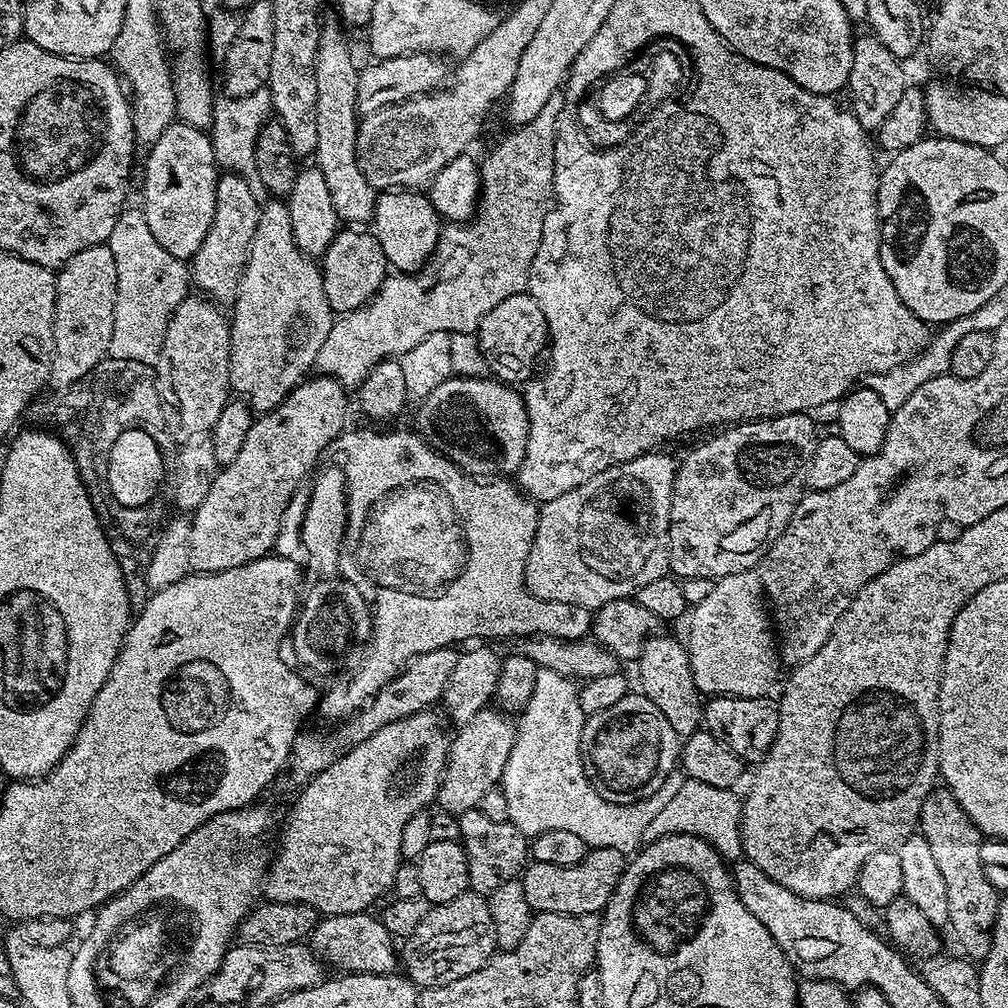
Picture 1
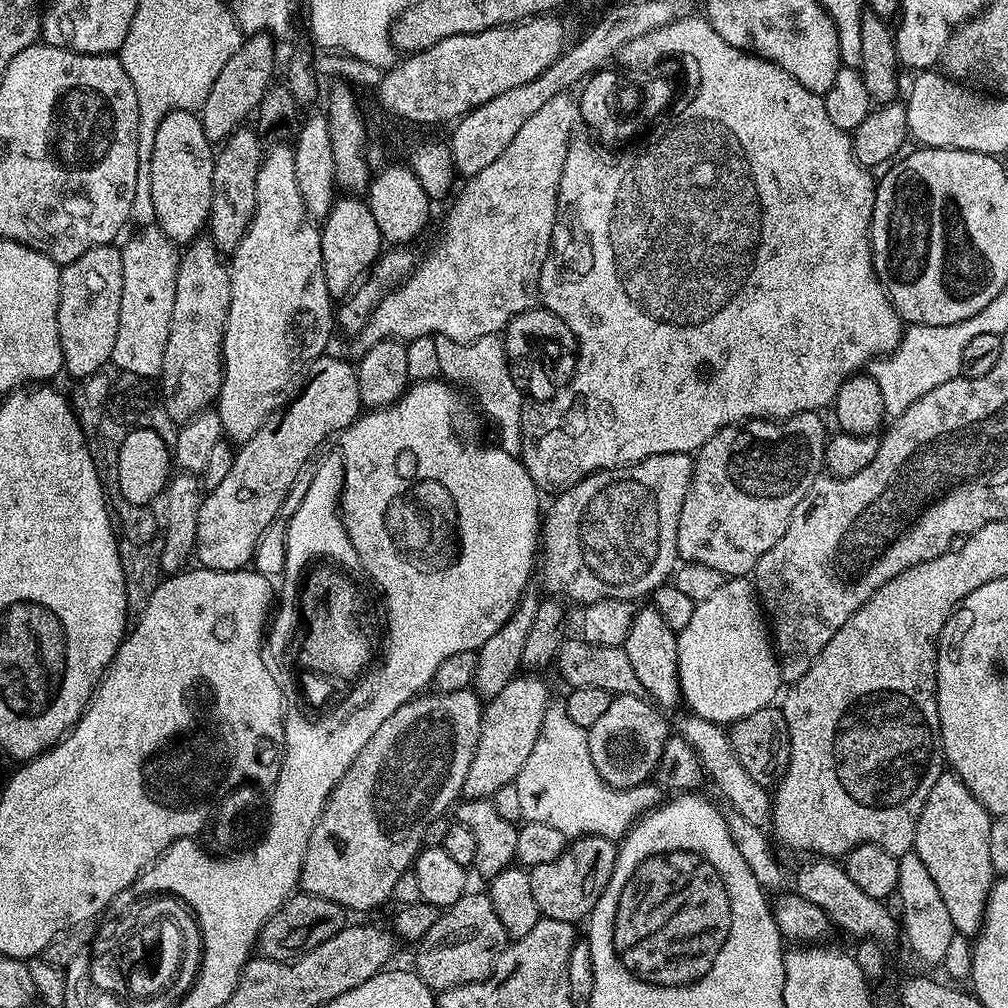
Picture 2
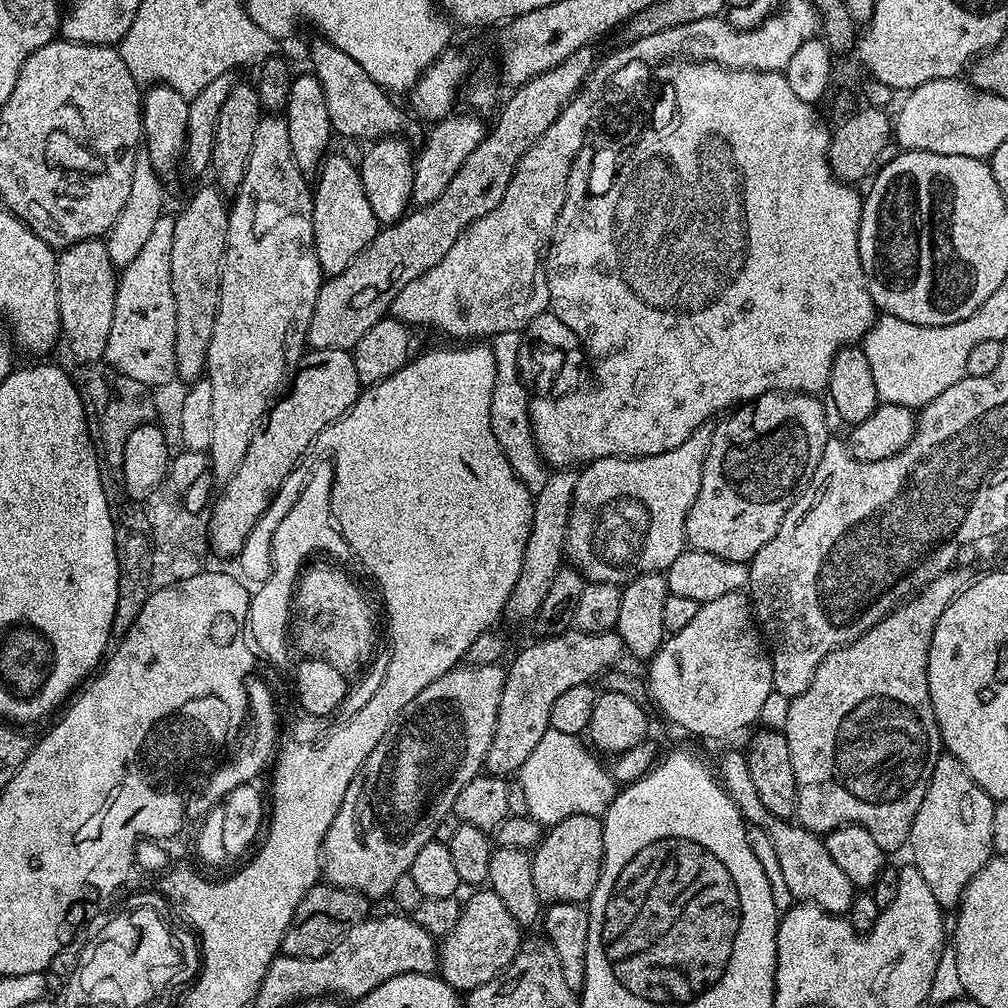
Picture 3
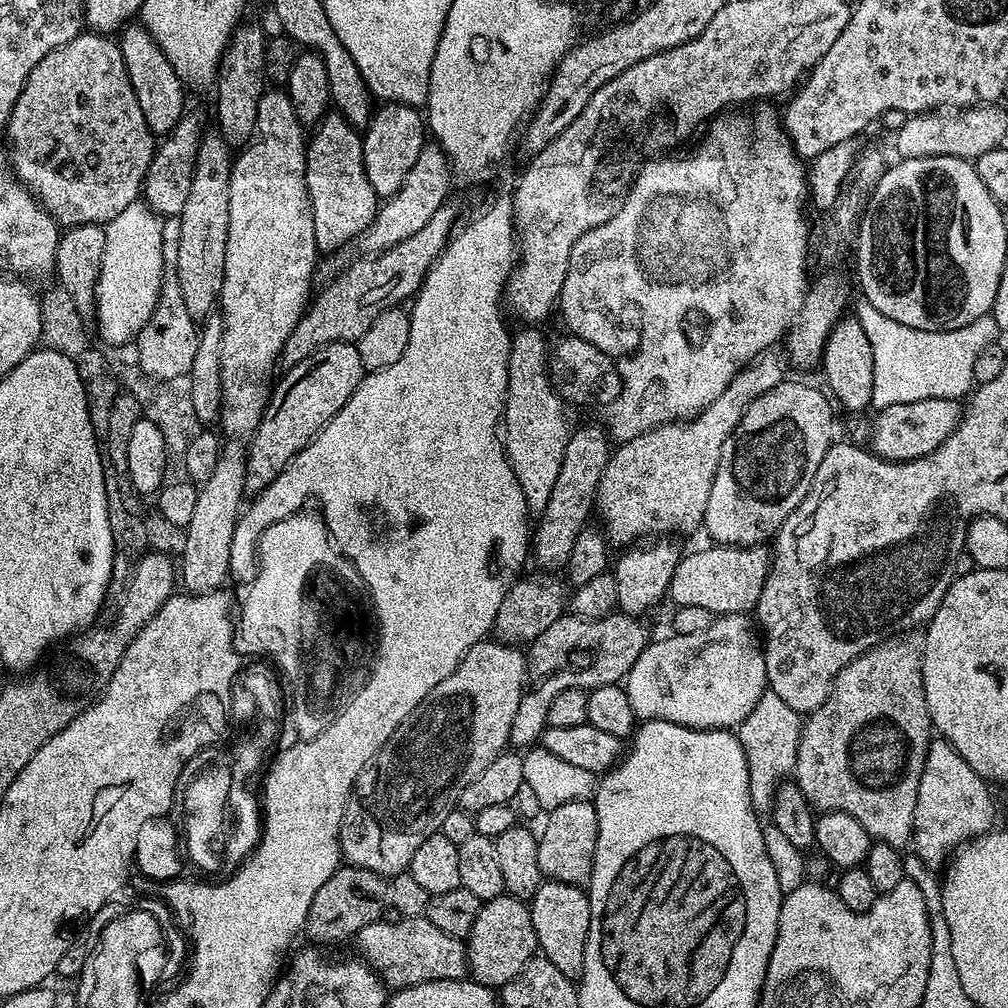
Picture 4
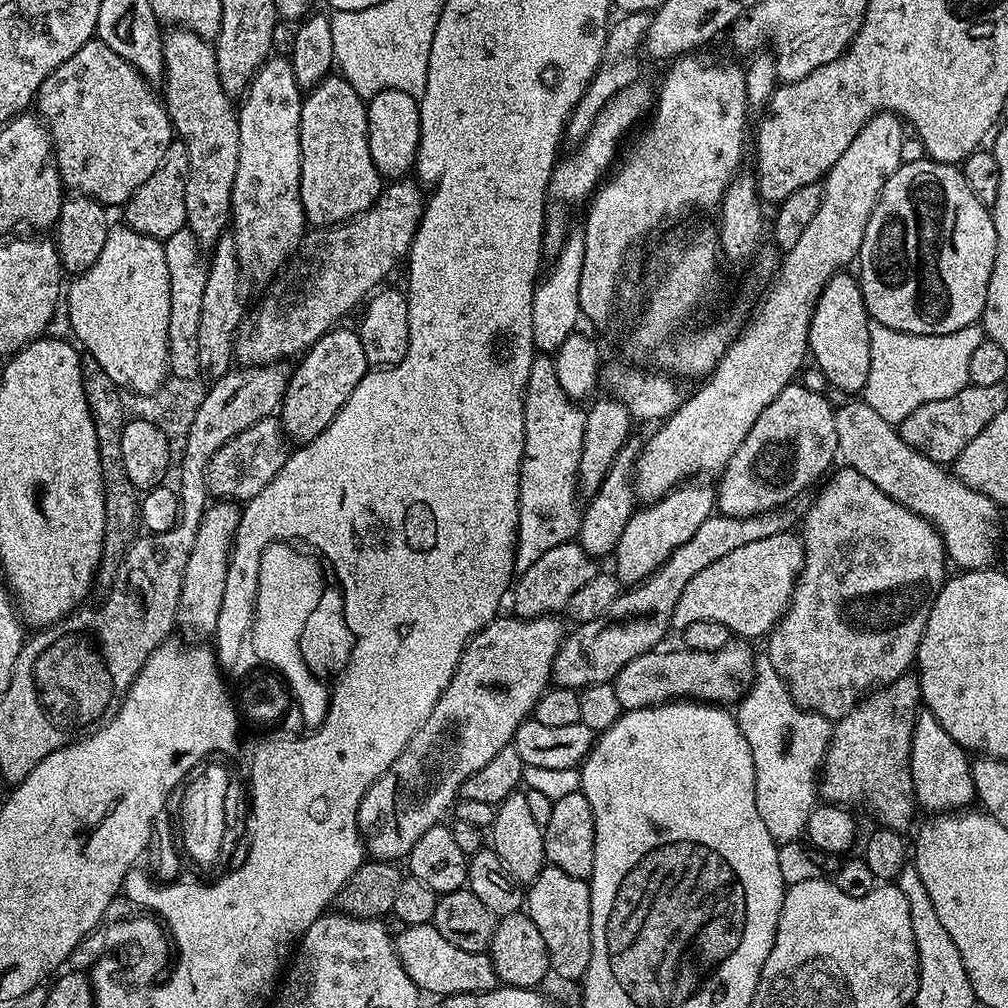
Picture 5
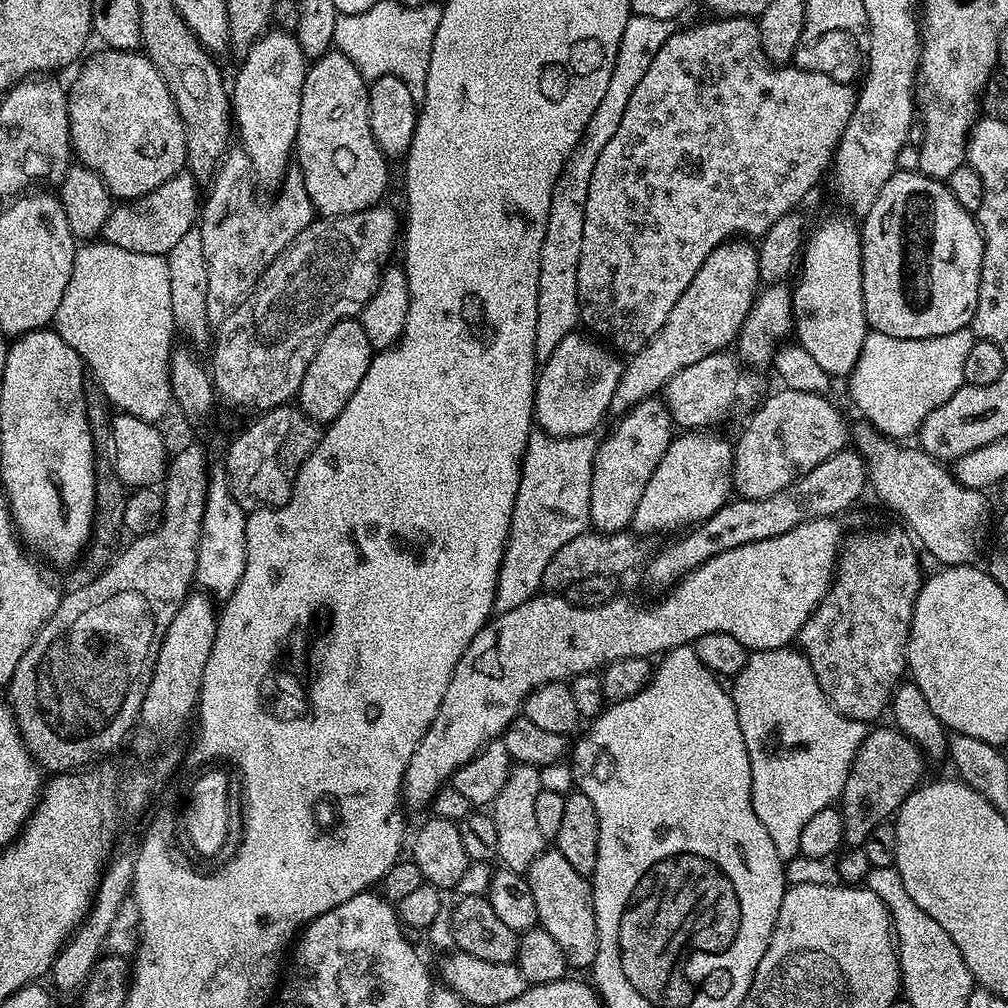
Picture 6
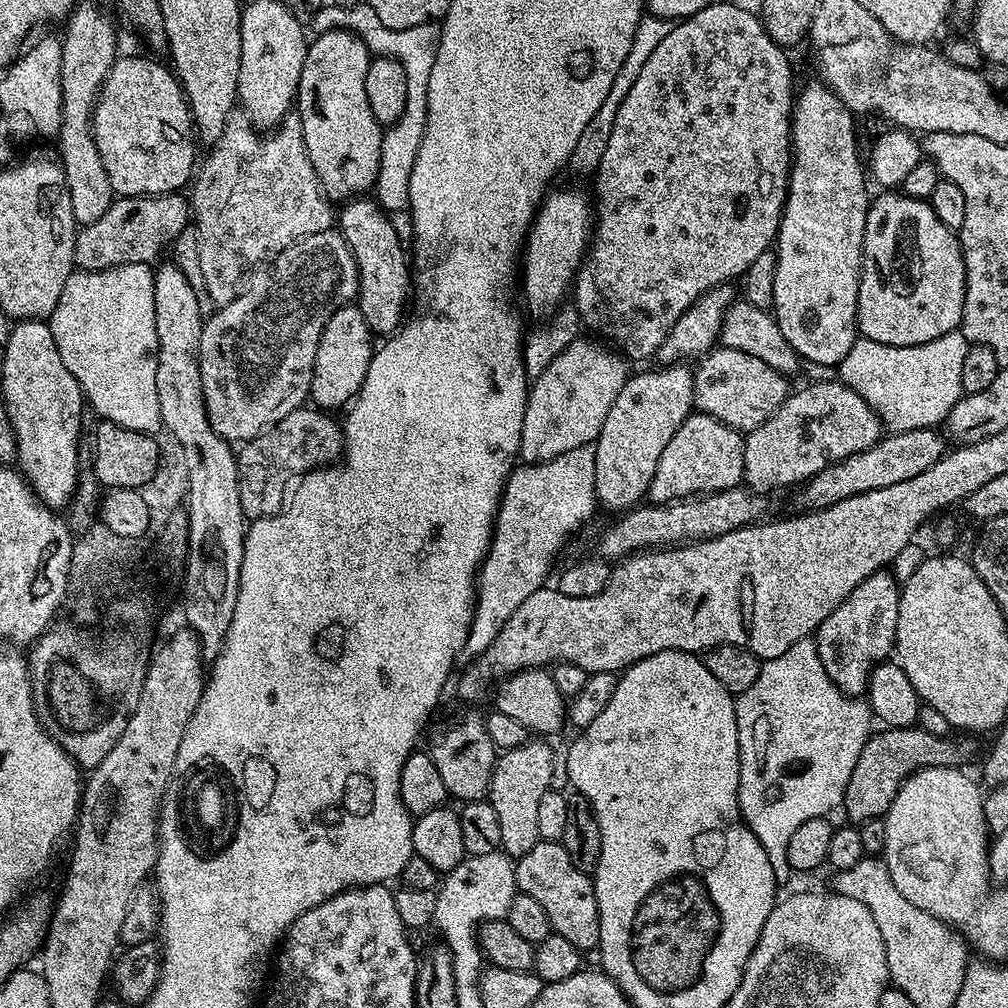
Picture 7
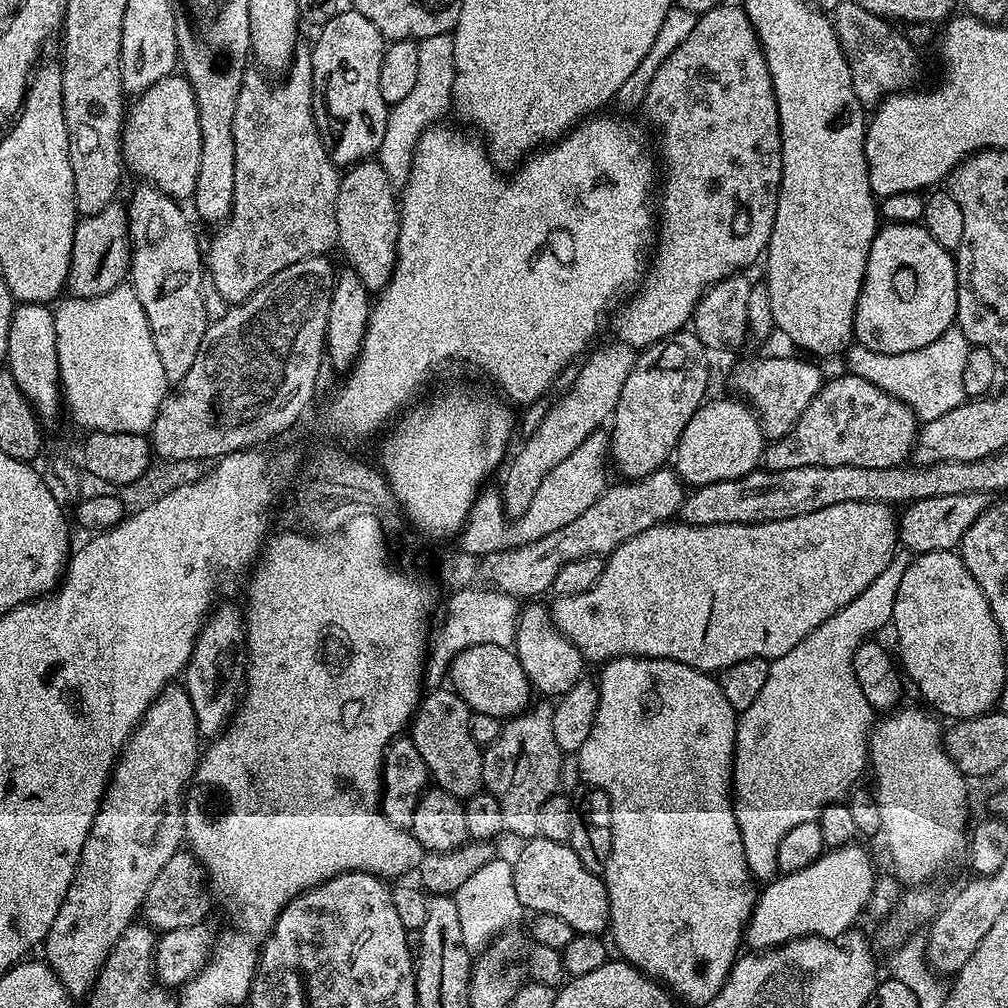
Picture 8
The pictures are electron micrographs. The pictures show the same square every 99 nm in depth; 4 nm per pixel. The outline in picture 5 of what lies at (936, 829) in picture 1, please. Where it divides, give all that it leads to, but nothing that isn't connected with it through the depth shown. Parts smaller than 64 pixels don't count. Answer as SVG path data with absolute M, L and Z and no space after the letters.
M927 710L917 712L915 720L912 721L912 745L910 746L910 770L912 771L912 789L916 795L917 805L924 808L928 814L951 814L957 810L964 810L977 799L974 788L974 779L971 778L970 756L966 749L946 730L942 730L942 722L934 718L934 714Z

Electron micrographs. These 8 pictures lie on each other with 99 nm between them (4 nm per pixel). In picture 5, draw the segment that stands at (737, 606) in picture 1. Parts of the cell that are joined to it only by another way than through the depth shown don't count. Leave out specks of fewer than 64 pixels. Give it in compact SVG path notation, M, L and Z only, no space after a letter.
M730 642L717 652L660 652L653 650L626 662L615 678L616 693L621 709L652 708L673 700L691 698L697 702L731 705L744 695L754 675L754 655L747 643Z

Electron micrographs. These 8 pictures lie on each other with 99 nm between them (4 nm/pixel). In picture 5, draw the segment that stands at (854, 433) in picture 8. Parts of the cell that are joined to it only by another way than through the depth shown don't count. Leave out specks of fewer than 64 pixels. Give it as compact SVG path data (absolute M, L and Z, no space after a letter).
M793 382L782 390L782 394L778 394L778 398L774 398L774 402L770 402L770 406L766 406L766 410L762 410L762 414L758 414L758 422L750 426L750 434L742 438L742 446L734 450L734 458L730 458L719 477L716 502L723 515L760 516L771 508L791 505L795 496L802 495L816 479L819 481L833 467L832 459L836 460L838 456L835 414L833 405L828 405L824 398L821 393L804 387L803 383Z

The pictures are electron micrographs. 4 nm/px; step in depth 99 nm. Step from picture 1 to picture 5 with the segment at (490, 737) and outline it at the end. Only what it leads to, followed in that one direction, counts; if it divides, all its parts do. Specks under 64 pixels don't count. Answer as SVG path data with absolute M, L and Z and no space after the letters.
M785 506L771 508L760 516L708 516L690 542L682 542L682 546L678 546L654 574L621 595L618 601L619 607L624 607L621 616L591 620L580 624L577 632L569 631L565 635L552 663L552 680L561 688L577 690L591 684L613 683L626 662L634 662L634 658L653 651L659 645L656 643L670 632L674 606L678 606L678 598L682 598L682 590L686 590L686 582L690 582L694 574L702 574L706 566L726 558L730 550L739 550L750 542L762 542L762 538L774 538L774 534L792 532L798 524L798 516L792 510Z

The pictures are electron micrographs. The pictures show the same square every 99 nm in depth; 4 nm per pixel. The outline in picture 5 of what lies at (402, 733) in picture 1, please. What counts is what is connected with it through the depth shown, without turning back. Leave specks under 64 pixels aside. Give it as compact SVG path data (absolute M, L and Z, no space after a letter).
M515 614L504 615L497 615L496 619L491 620L483 630L476 633L469 640L466 647L464 647L462 658L454 670L454 678L450 678L450 686L446 686L446 690L442 690L442 694L438 698L434 710L430 710L426 722L422 722L422 726L418 726L414 738L410 738L410 742L406 742L406 750L402 750L402 754L398 754L398 758L394 758L390 770L386 770L386 774L382 774L366 790L366 794L362 798L360 809L356 815L356 821L360 824L360 835L366 845L367 855L372 860L387 860L389 862L403 861L407 857L408 851L414 846L414 842L418 842L418 838L422 838L422 834L426 834L426 830L430 830L434 825L441 823L445 819L444 815L447 812L449 815L450 809L455 805L460 796L462 782L466 782L466 778L470 778L470 774L478 774L478 770L482 770L482 766L486 766L486 762L490 762L490 758L494 758L494 754L498 754L498 750L502 750L507 744L512 742L520 723L533 715L536 703L540 701L540 696L549 687L550 681L552 680L552 663L558 654L560 643L565 638L566 628L563 628L556 621L559 619L555 615L539 616L533 620L522 620Z

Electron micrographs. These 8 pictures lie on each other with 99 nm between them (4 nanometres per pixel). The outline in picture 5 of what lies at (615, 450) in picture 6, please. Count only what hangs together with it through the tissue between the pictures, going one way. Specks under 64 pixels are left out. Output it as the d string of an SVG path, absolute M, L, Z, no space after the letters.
M629 442L623 450L614 458L614 466L606 474L602 486L591 493L589 504L585 503L580 518L580 531L578 543L586 550L586 554L603 558L611 557L618 546L618 538L622 538L622 530L626 530L626 522L630 522L633 512L638 507L638 497L634 487L634 473L636 471L637 445Z

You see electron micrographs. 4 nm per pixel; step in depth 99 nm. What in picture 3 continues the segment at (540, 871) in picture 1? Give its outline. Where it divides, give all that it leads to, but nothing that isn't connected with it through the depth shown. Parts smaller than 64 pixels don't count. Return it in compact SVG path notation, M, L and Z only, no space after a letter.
M576 814L570 818L564 818L562 822L551 825L543 833L540 840L540 845L534 849L531 853L532 857L532 873L534 874L534 890L538 890L541 901L545 905L549 904L584 904L585 902L591 900L594 890L598 888L598 878L600 877L600 871L602 870L602 862L604 861L604 822L601 817L590 816L588 814Z

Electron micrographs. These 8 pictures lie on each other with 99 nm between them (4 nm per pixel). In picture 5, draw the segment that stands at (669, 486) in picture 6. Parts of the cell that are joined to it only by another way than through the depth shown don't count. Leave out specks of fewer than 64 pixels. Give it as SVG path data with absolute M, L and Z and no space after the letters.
M685 482L666 493L661 500L637 507L630 522L626 522L626 530L622 530L622 538L618 538L614 553L614 575L621 585L641 584L647 576L654 574L654 570L664 565L666 558L670 558L682 542L690 542L690 538L698 534L698 526L702 526L717 507L717 489L704 483L708 482Z

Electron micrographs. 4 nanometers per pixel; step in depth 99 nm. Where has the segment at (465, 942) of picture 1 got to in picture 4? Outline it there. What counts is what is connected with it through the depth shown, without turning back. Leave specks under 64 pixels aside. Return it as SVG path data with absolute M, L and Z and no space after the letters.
M507 894L493 900L483 901L478 910L478 918L474 918L474 926L466 937L466 947L468 949L468 970L471 979L477 980L478 983L493 990L503 988L537 955L538 945L534 934L531 907L517 896Z

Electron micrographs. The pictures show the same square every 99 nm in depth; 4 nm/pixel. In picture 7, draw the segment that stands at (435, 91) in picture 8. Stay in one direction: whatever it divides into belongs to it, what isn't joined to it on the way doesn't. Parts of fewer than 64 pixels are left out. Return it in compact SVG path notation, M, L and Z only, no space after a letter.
M360 2L353 8L339 8L336 4L328 4L320 8L311 17L317 33L329 32L332 28L342 28L357 33L368 46L369 53L376 56L389 56L400 60L406 70L406 110L402 110L402 118L398 118L384 132L382 150L378 162L378 178L374 189L374 199L385 212L397 214L405 211L410 202L410 174L414 171L414 160L418 158L419 147L422 146L423 135L426 134L428 122L428 91L430 76L434 71L435 59L438 58L440 46L440 24L419 24L406 30L390 30L382 26L378 14L367 2Z

